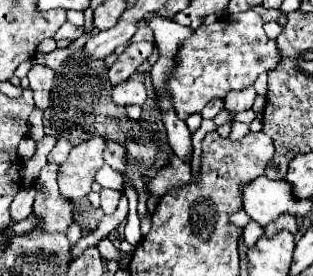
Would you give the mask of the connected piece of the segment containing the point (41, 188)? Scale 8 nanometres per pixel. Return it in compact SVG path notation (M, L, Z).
M46 163L34 181L34 215L42 219L36 229L42 229L46 233L66 233L70 223L74 223L74 207L70 201L60 197L56 177L58 165Z

